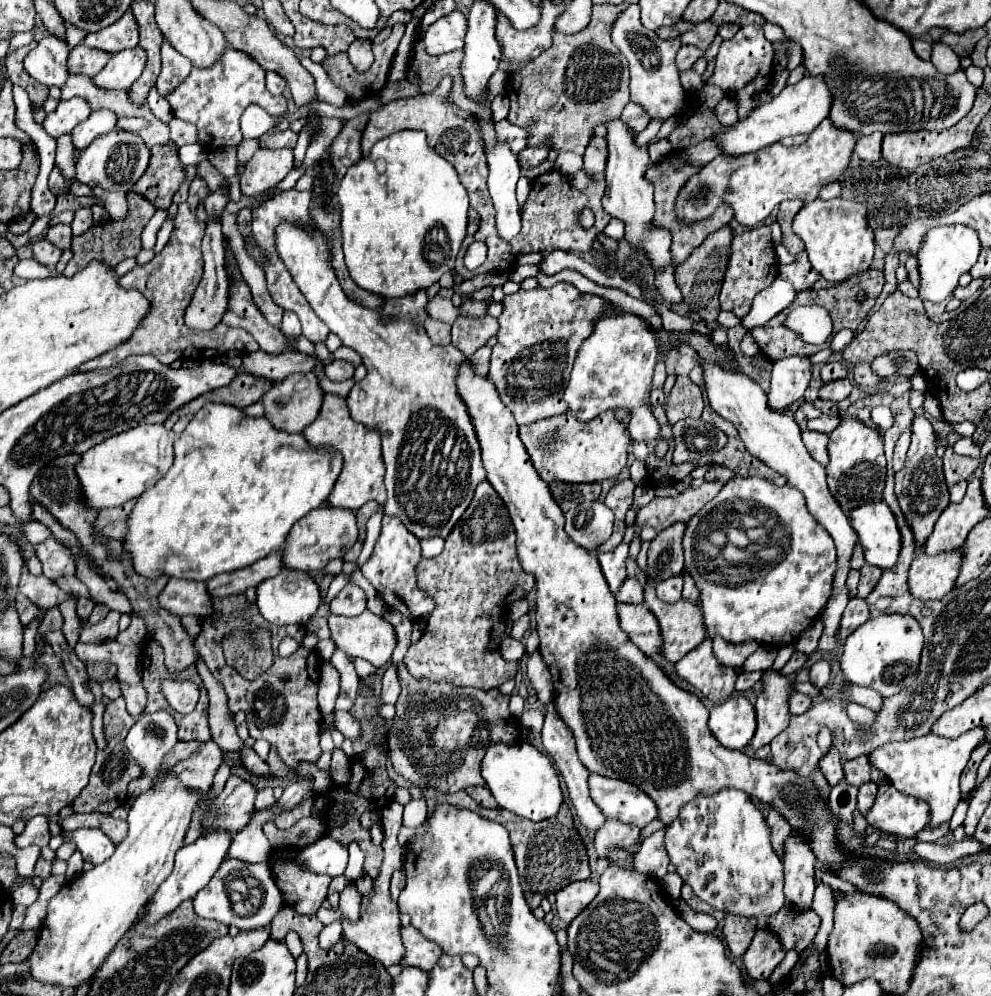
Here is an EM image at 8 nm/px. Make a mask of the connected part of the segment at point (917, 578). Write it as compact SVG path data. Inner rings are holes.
M962 548L942 552L938 556L920 554L910 566L910 592L920 600L936 600L954 588L958 568L962 564Z

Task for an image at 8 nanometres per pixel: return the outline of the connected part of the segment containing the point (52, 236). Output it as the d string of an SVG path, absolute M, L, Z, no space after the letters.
M58 224L54 228L48 228L46 240L50 240L54 246L66 250L66 248L70 248L70 242L72 242L72 230L70 230L70 226Z

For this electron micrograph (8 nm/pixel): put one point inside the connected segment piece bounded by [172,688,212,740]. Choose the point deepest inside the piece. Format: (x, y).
(194, 726)

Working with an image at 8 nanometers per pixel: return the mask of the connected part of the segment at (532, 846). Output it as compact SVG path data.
M423 788L422 792L427 803L428 814L434 812L434 804L454 804L456 808L466 808L466 810L474 810L486 818L498 820L512 838L512 848L514 848L514 856L516 856L516 866L518 866L518 876L520 876L520 884L524 890L524 896L528 900L528 906L534 910L540 906L542 898L546 898L550 892L558 892L560 888L576 882L576 880L586 880L590 876L590 868L588 868L588 856L584 850L584 844L574 828L572 822L572 814L570 808L564 804L560 814L550 818L550 820L542 820L542 822L532 822L526 820L522 816L516 816L508 810L486 810L482 806L478 806L466 792L456 792L456 794L442 794L435 788Z

